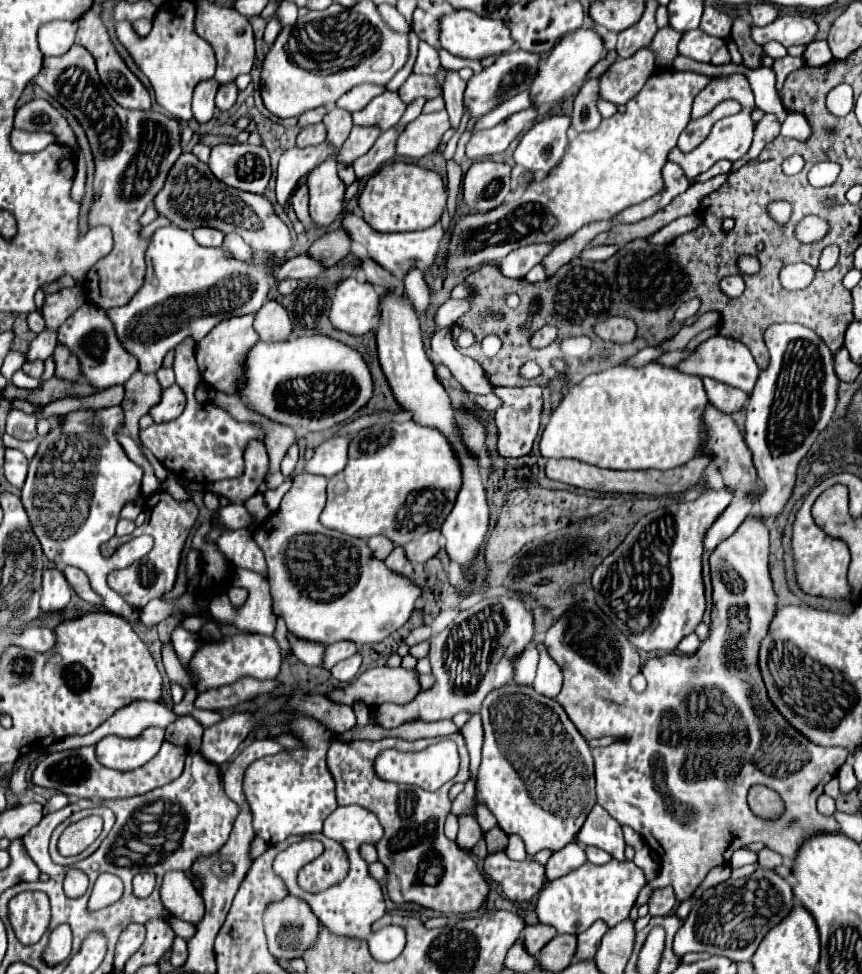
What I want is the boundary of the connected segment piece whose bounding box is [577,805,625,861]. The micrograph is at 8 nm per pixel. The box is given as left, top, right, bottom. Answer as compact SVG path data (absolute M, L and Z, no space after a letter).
M595 805L587 817L587 821L583 823L583 829L579 829L577 833L577 841L581 841L583 845L595 845L599 849L609 851L617 861L623 861L623 849L625 849L625 841L623 841L623 831L621 825L605 811L599 809L599 805Z

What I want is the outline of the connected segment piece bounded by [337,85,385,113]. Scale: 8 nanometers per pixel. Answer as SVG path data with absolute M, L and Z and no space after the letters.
M359 85L359 87L353 87L351 91L347 91L337 101L337 107L339 109L345 109L349 113L355 113L355 111L363 109L373 97L381 95L383 91L385 91L385 87L377 87L377 85Z

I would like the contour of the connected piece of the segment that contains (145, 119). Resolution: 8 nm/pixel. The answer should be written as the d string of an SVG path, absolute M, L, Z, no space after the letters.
M77 43L65 55L45 57L33 83L67 107L89 137L95 155L95 183L101 183L101 191L89 213L89 225L111 227L115 245L113 251L99 259L87 273L85 291L87 301L101 309L121 307L143 285L147 239L139 239L139 217L161 191L171 165L181 155L179 123L157 111L131 111L117 105L97 75L95 59Z

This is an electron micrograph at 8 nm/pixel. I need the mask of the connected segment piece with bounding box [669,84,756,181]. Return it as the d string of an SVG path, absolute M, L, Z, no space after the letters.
M743 85L743 103L741 103L743 107L743 111L741 113L737 113L737 115L733 115L733 117L725 117L722 118L721 121L717 121L715 125L713 125L713 129L711 129L711 133L707 135L707 139L699 145L699 147L695 147L691 153L681 153L677 147L669 153L669 161L675 161L675 163L679 163L681 167L683 167L683 171L685 171L685 175L693 181L697 175L701 175L701 173L705 173L711 165L715 165L719 159L729 159L729 161L737 161L737 159L741 159L745 153L747 153L747 149L751 147L751 141L753 141L753 129L755 129L755 125L753 125L753 121L751 121L751 113L755 108L755 99L753 91L749 85Z

